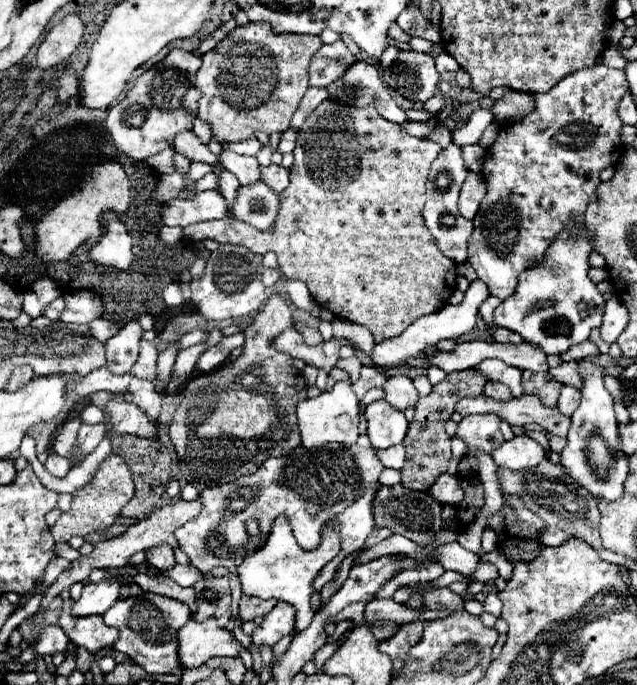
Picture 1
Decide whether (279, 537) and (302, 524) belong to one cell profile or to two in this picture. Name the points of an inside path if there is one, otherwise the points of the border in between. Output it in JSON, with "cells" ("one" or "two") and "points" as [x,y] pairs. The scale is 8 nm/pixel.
{"cells":"two","points":[[262,547],[271,532],[274,520],[280,515],[288,518],[297,543],[302,547]]}

